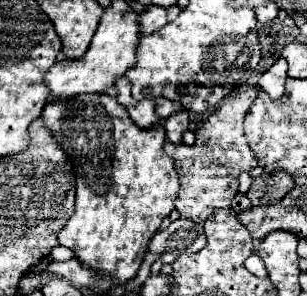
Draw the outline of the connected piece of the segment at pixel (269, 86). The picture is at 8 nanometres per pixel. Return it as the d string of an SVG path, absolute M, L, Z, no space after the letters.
M281 57L277 59L259 79L259 87L271 97L271 99L279 99L283 95L283 87L285 87L285 79L287 79L287 61Z

